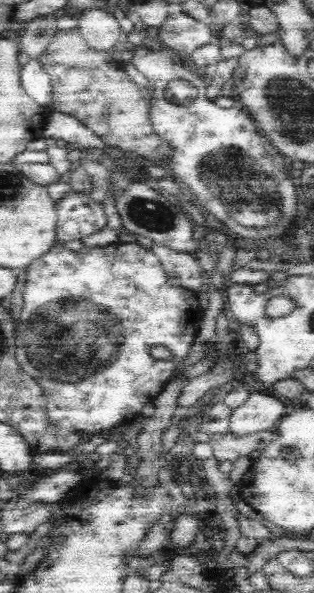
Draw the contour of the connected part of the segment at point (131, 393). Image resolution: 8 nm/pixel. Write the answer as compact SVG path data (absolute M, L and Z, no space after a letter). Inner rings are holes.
M136 242L136 244L112 244L106 248L82 248L78 252L66 250L62 244L56 244L50 252L42 254L40 258L36 258L30 266L28 266L28 280L26 280L26 292L24 292L24 308L22 314L18 318L16 326L16 336L22 340L18 342L18 346L24 348L16 348L16 360L18 364L26 370L26 374L34 376L40 386L44 388L46 394L46 426L54 432L76 432L76 434L94 434L96 440L100 438L110 438L110 428L118 428L124 426L128 420L140 418L142 408L146 404L152 404L158 394L162 392L162 388L166 386L166 382L172 378L174 372L174 362L184 358L188 354L188 348L196 336L196 328L202 316L202 308L198 304L198 294L192 290L184 290L184 288L176 288L170 284L170 278L166 276L166 270L160 262L160 258L156 256L156 252L150 250L150 246L146 242ZM152 346L164 346L174 354L174 360L154 360L150 356L150 348Z

